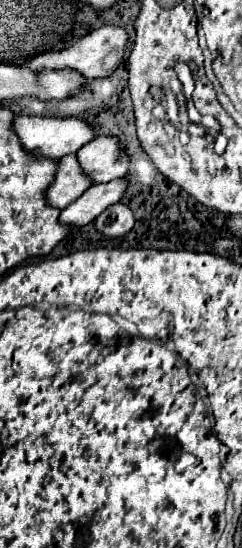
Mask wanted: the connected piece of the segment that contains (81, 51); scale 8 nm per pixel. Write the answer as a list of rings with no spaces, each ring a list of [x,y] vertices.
[[[100,27],[96,31],[92,31],[90,35],[78,39],[76,43],[72,43],[68,49],[62,51],[52,51],[52,53],[44,53],[44,55],[36,55],[32,57],[26,67],[32,73],[40,73],[40,71],[56,71],[56,69],[72,69],[76,73],[80,73],[84,79],[98,79],[98,77],[108,77],[112,75],[112,71],[118,67],[118,63],[122,61],[124,55],[124,47],[126,47],[128,35],[124,29],[120,27]]]

